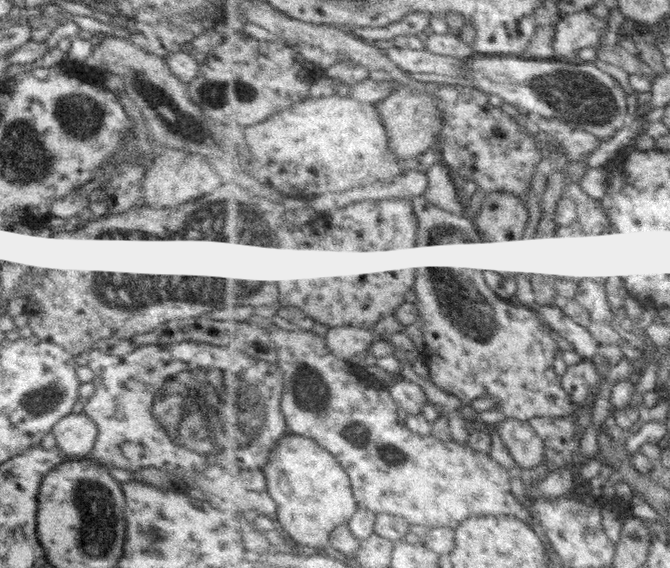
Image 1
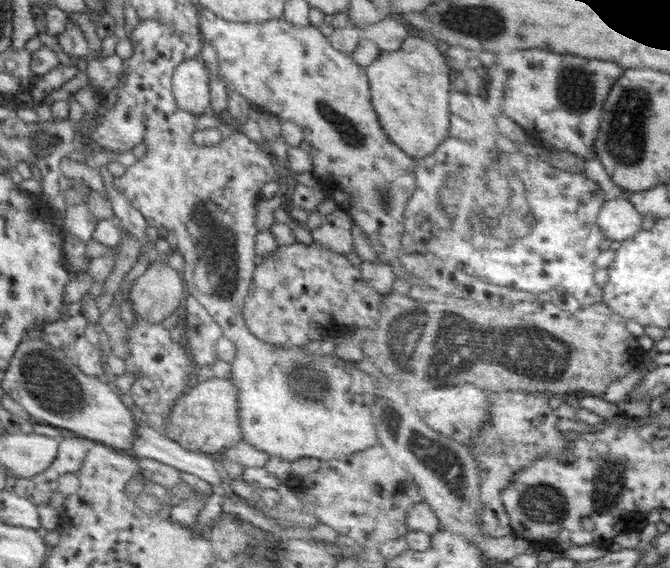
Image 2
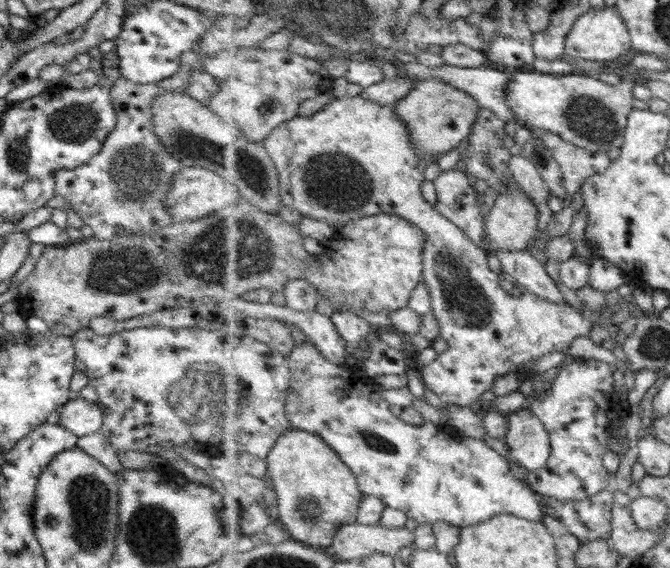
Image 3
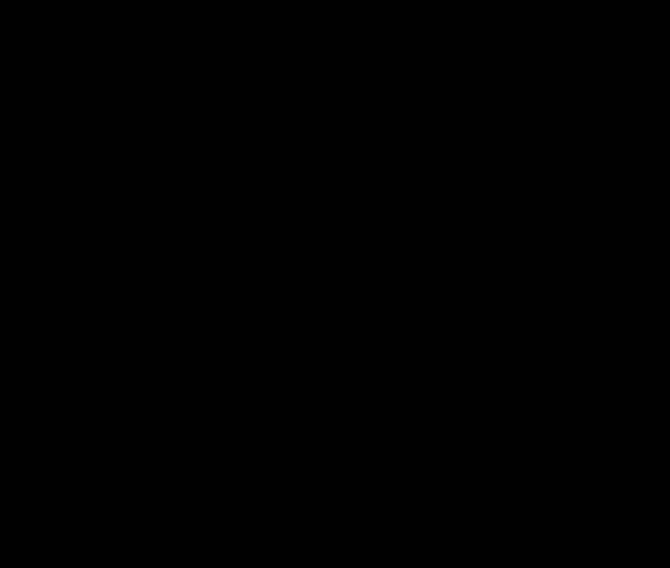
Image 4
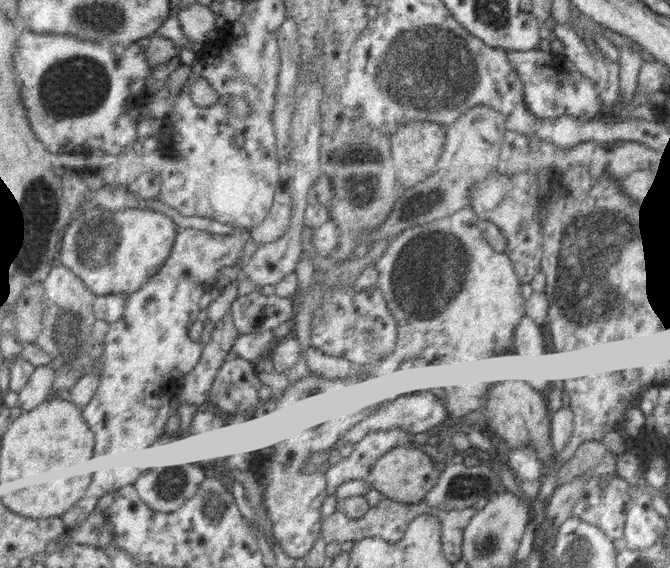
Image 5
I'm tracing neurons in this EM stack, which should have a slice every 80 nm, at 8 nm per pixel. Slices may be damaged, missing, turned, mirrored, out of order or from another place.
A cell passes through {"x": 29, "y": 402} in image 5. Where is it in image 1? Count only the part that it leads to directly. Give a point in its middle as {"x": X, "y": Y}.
{"x": 413, "y": 563}

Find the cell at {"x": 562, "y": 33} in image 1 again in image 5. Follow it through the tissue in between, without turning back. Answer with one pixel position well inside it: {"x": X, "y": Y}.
{"x": 583, "y": 559}

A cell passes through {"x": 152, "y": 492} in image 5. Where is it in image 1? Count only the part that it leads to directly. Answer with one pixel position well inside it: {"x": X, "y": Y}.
{"x": 528, "y": 449}

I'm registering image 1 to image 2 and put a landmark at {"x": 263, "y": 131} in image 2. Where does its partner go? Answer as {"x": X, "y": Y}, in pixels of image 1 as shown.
{"x": 444, "y": 416}

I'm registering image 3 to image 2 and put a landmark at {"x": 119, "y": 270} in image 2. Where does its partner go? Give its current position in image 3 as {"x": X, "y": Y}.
{"x": 547, "y": 242}

